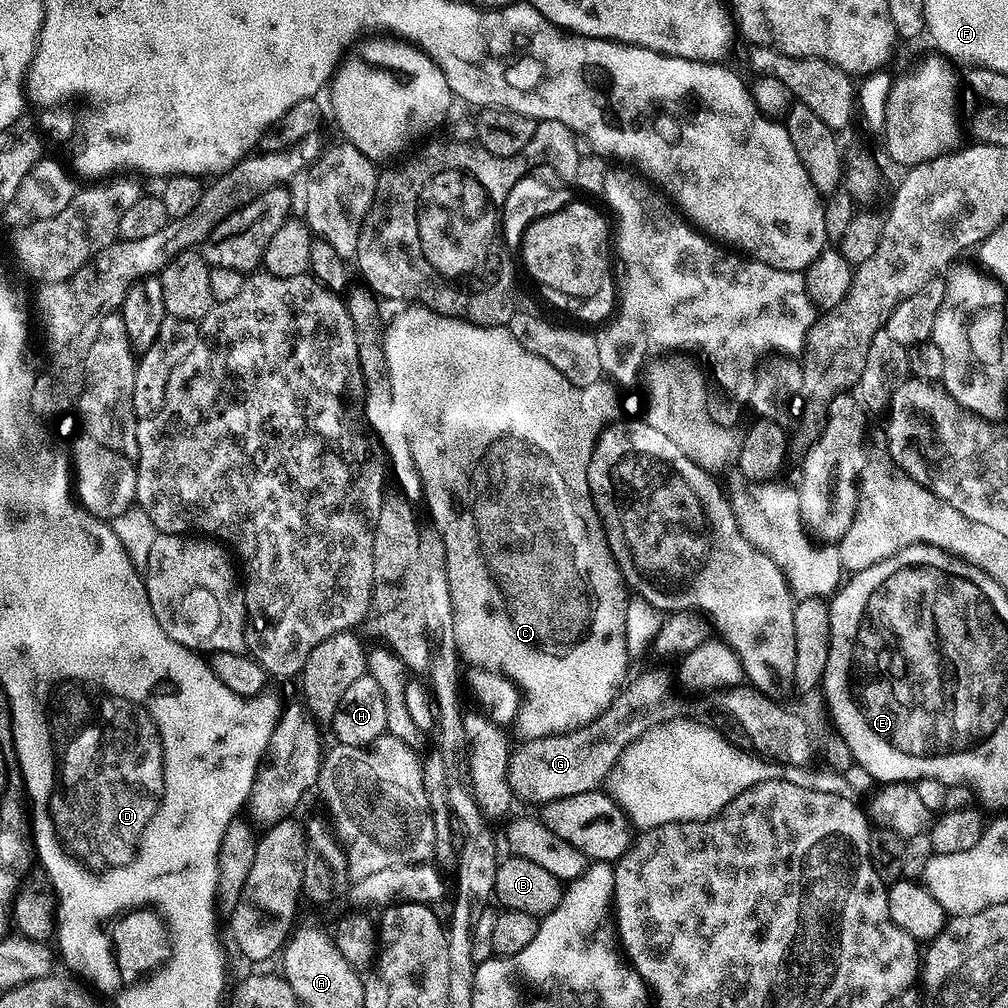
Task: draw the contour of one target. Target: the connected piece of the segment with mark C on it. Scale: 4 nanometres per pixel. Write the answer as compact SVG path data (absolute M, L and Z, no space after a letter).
M404 306L389 324L387 321L382 332L382 344L388 353L386 366L390 387L394 389L394 400L407 415L410 454L422 482L422 500L428 503L428 512L440 531L438 540L444 547L445 570L455 616L456 647L463 659L469 660L469 665L500 672L523 690L518 725L527 739L567 734L573 728L579 728L581 724L600 716L611 706L618 689L625 683L624 675L630 663L626 644L626 610L630 592L614 562L590 494L588 467L596 447L591 445L586 421L582 418L582 402L579 398L568 397L564 380L560 380L560 372L554 370L550 362L532 356L530 350L517 345L507 331L483 328L480 324L471 324L469 320L460 320L457 316L443 316L433 308Z

